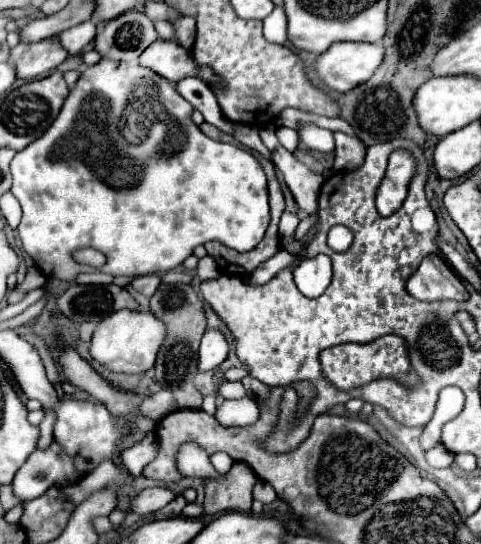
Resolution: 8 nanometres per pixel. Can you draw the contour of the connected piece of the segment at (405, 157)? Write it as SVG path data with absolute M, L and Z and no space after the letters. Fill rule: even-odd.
M395 150L389 156L385 180L377 190L377 210L381 216L397 212L407 196L409 180L415 172L415 160L407 150Z

